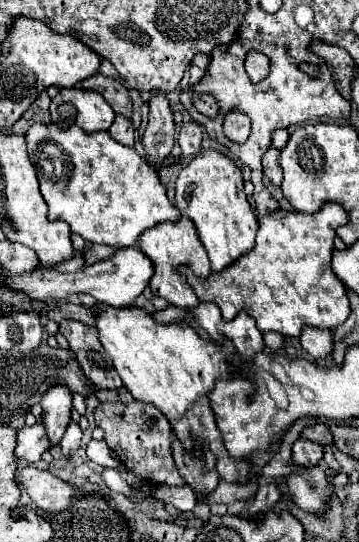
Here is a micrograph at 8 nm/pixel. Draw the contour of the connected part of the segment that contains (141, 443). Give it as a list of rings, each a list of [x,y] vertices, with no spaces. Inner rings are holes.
[[[133,400],[129,404],[103,402],[95,408],[95,424],[101,430],[105,430],[107,446],[135,476],[149,484],[183,486],[183,478],[179,476],[175,462],[171,458],[171,426],[167,418],[159,410],[155,410],[155,406],[149,406],[139,400]]]

